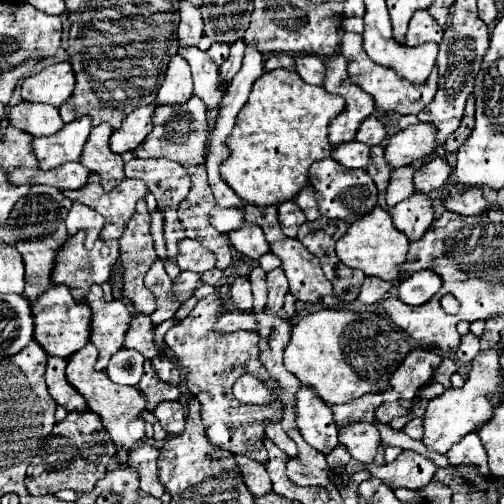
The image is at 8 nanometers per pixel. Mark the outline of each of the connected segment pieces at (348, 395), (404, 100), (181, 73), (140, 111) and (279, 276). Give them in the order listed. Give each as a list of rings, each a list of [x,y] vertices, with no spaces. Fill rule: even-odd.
[[[325,308],[315,314],[307,314],[291,328],[291,340],[285,348],[285,368],[299,378],[303,386],[311,386],[315,394],[329,406],[351,402],[367,392],[385,392],[389,386],[391,374],[397,370],[401,360],[409,354],[413,342],[407,334],[403,334],[391,320],[369,312],[349,312],[349,310],[333,310]]]
[[[345,32],[343,34],[343,40],[341,40],[341,54],[345,56],[347,64],[349,64],[349,76],[351,80],[361,88],[365,90],[367,94],[373,96],[375,100],[375,106],[383,112],[399,112],[399,114],[419,114],[435,96],[435,90],[437,90],[437,66],[435,70],[431,72],[431,78],[425,80],[423,84],[413,84],[405,78],[401,78],[395,70],[391,68],[385,68],[385,66],[379,66],[375,62],[369,60],[369,56],[365,54],[363,50],[363,36],[361,34],[353,34],[353,32]]]
[[[179,54],[171,58],[169,68],[165,72],[165,80],[159,88],[157,94],[157,102],[159,104],[183,104],[193,96],[193,78],[191,78],[191,70],[189,64],[185,62],[185,58],[181,58]]]
[[[151,104],[137,108],[123,120],[121,128],[111,134],[111,150],[115,154],[135,150],[147,138],[147,134],[153,130],[153,124],[151,124],[153,110],[155,106]]]
[[[275,268],[267,272],[267,286],[269,286],[269,298],[267,298],[267,310],[279,312],[283,308],[285,296],[289,292],[289,282],[281,268]]]

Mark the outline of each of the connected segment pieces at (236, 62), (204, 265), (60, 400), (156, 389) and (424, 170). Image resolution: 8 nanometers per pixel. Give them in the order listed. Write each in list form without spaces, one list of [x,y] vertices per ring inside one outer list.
[[[243,40],[231,44],[231,54],[229,54],[229,58],[219,66],[221,78],[225,78],[225,84],[229,84],[231,78],[239,72],[241,60],[243,60],[243,50],[245,50],[245,42],[243,42]]]
[[[183,238],[179,242],[179,254],[177,254],[177,264],[181,270],[193,270],[193,272],[205,272],[215,268],[215,256],[205,250],[199,242]]]
[[[49,356],[49,360],[47,360],[47,372],[45,372],[49,394],[67,412],[85,412],[87,410],[85,398],[81,398],[81,394],[67,382],[67,378],[65,378],[65,366],[67,366],[67,360]]]
[[[149,360],[145,362],[145,374],[143,374],[141,382],[137,384],[137,388],[145,394],[145,398],[147,398],[147,410],[149,410],[149,412],[151,412],[157,404],[161,404],[161,402],[177,400],[177,398],[179,398],[177,386],[167,386],[167,384],[163,384],[163,382],[157,378],[157,374],[155,374],[155,370],[153,370],[153,366],[151,366]]]
[[[433,158],[431,162],[423,164],[419,170],[413,174],[413,184],[417,192],[429,194],[431,190],[437,190],[449,182],[451,168],[445,158]]]

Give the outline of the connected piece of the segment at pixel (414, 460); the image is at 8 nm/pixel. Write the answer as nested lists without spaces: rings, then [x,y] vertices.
[[[403,450],[395,462],[391,462],[391,464],[383,464],[383,466],[364,465],[351,458],[345,466],[348,475],[362,470],[367,470],[375,478],[383,480],[383,484],[387,484],[389,488],[417,490],[417,488],[427,486],[433,480],[437,466],[429,458],[425,458],[413,450]]]

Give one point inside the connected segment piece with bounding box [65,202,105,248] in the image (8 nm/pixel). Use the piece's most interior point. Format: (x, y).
(81, 217)

